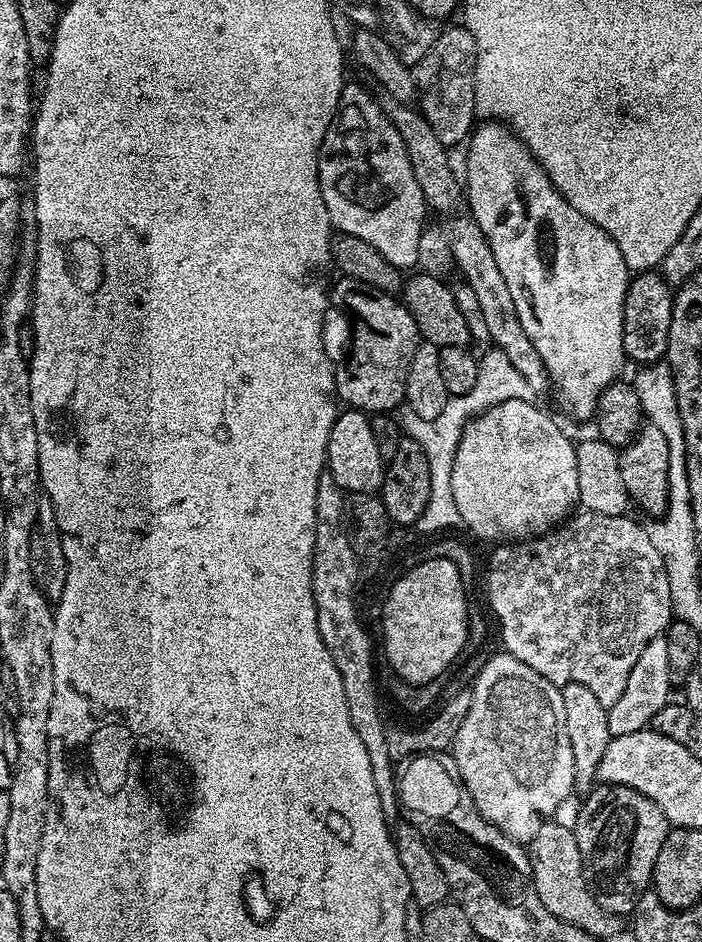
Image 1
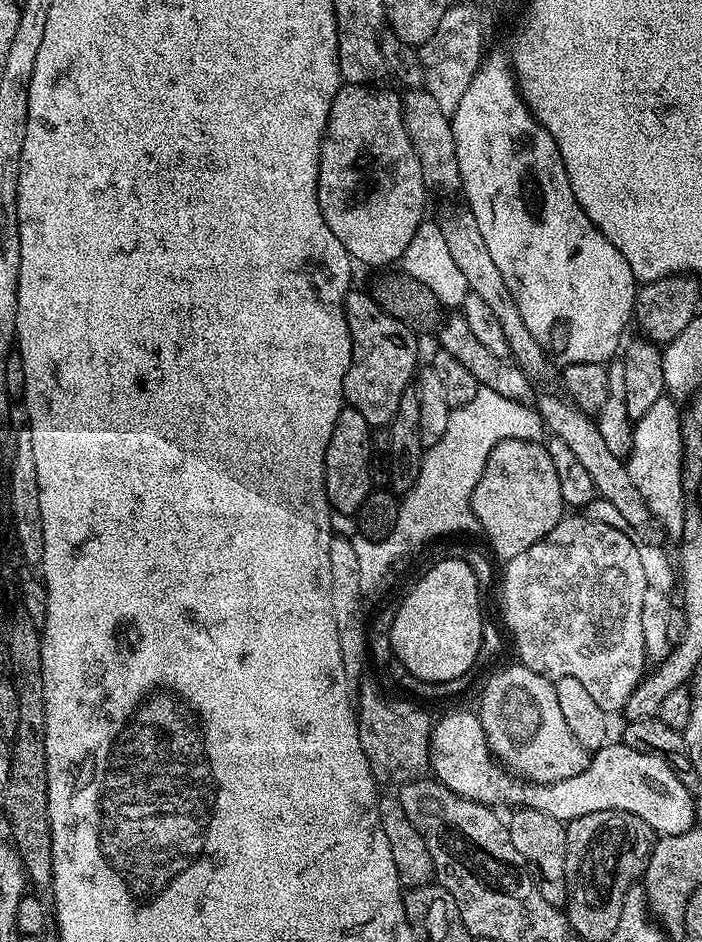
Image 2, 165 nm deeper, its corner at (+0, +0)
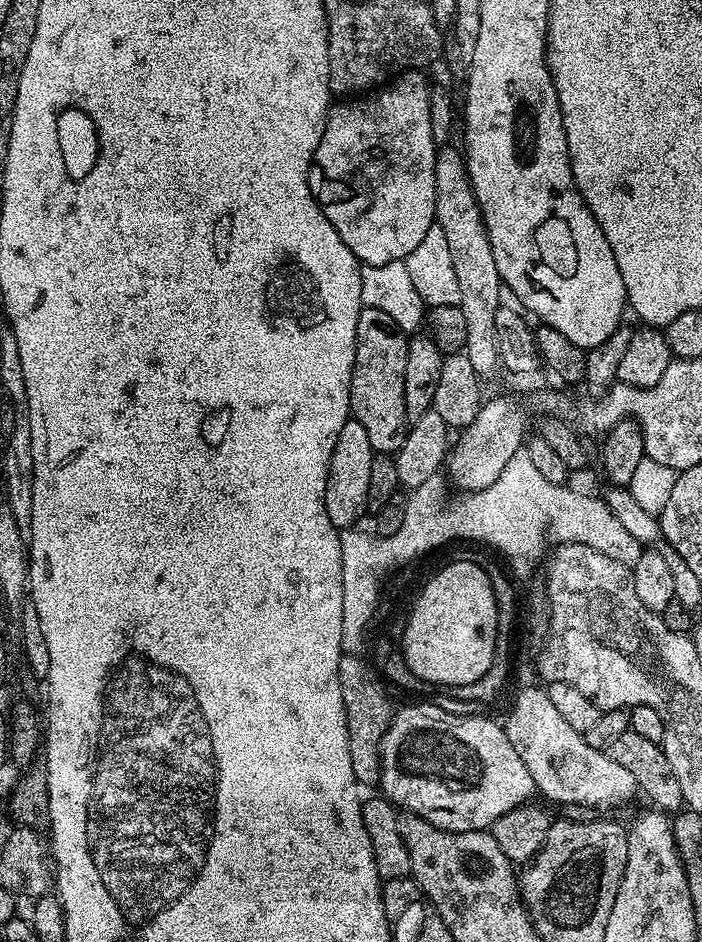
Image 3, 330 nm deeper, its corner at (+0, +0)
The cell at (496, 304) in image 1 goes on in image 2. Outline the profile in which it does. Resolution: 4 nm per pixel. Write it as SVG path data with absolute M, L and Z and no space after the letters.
M544 396L538 403L538 411L541 420L544 421L544 427L553 437L566 446L570 446L570 451L582 462L582 466L589 472L590 478L594 478L598 496L602 499L609 500L614 507L620 511L623 523L629 529L637 528L640 532L657 531L658 525L656 517L646 506L646 498L638 494L638 486L634 486L633 480L630 479L627 463L621 457L610 454L602 434L598 434L595 419L587 412L581 412L575 404L567 399L559 400L556 396Z

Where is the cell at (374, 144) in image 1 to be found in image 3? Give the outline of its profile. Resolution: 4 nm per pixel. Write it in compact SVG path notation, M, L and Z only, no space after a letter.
M420 70L401 71L393 84L372 90L377 92L345 99L348 100L345 104L333 103L328 110L322 142L318 142L308 181L324 217L338 230L338 238L350 246L361 265L380 267L407 260L410 250L414 250L414 246L426 238L426 230L434 226L434 162L438 143L430 132L431 87L424 75Z

